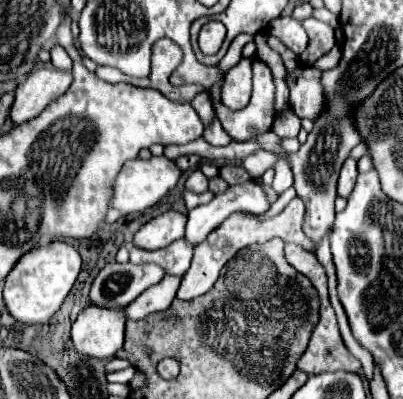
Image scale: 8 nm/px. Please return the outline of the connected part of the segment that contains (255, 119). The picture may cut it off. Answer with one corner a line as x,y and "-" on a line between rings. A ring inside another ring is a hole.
254,60
252,94
248,106
242,110
230,110
216,102
216,116
232,140
242,142
266,134
274,120
274,76
270,68
264,62

